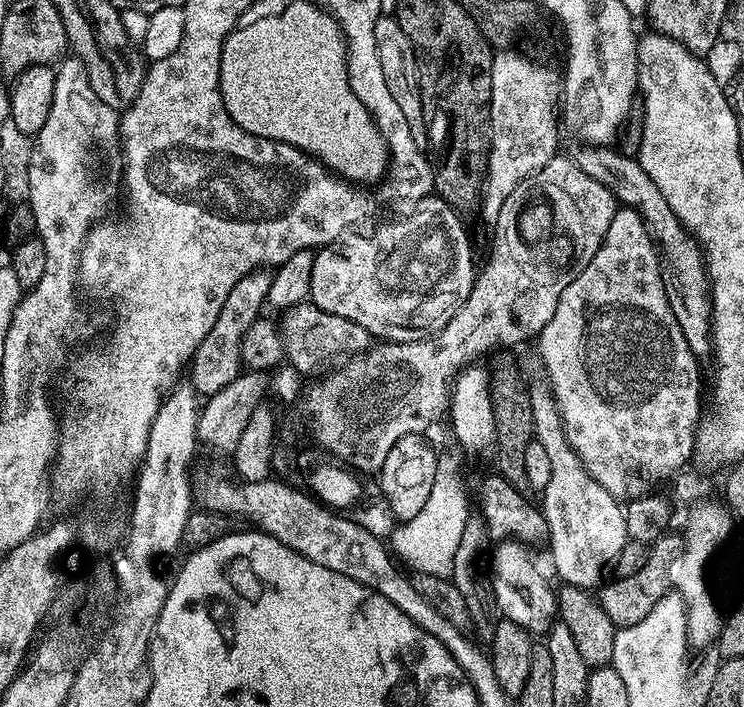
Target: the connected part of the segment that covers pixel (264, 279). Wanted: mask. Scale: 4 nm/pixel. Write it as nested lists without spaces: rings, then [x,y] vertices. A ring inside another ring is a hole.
[[[267,267],[257,268],[256,271],[243,276],[234,286],[234,290],[230,290],[226,306],[222,306],[222,314],[218,314],[218,322],[214,322],[210,334],[202,338],[195,354],[190,357],[190,365],[192,364],[190,382],[199,395],[210,397],[240,375],[242,338],[246,338],[246,330],[250,330],[250,326],[261,319],[263,312],[260,311],[266,308],[272,278],[273,273]]]

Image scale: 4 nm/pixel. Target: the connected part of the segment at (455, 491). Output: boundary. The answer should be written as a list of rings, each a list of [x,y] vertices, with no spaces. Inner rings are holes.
[[[452,452],[437,455],[434,482],[426,503],[414,518],[399,523],[390,537],[393,555],[406,562],[412,572],[431,574],[434,577],[449,579],[453,572],[454,555],[462,540],[462,533],[470,516],[468,500],[459,476],[460,460]]]

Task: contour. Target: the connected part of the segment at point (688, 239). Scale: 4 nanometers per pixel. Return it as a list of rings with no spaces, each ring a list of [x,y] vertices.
[[[612,146],[579,147],[570,152],[571,160],[583,172],[590,174],[590,178],[602,182],[602,186],[609,188],[623,207],[636,209],[648,225],[648,233],[659,253],[662,286],[666,290],[670,310],[674,310],[674,318],[678,318],[678,326],[682,326],[682,334],[690,350],[695,354],[711,353],[714,348],[712,345],[712,281],[708,276],[708,266],[700,243],[678,218],[678,214],[670,210],[670,202],[662,198],[662,190],[654,186],[650,174],[642,170],[637,157],[624,156]]]

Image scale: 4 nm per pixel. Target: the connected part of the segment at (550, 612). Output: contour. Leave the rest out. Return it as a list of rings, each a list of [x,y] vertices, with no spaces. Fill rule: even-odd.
[[[504,538],[499,541],[500,544],[491,549],[490,552],[490,575],[492,577],[492,589],[499,615],[505,620],[514,622],[522,626],[529,634],[547,633],[548,627],[557,619],[557,593],[554,588],[544,581],[542,573],[536,569],[536,564],[532,561],[529,545],[520,543],[513,538]]]

